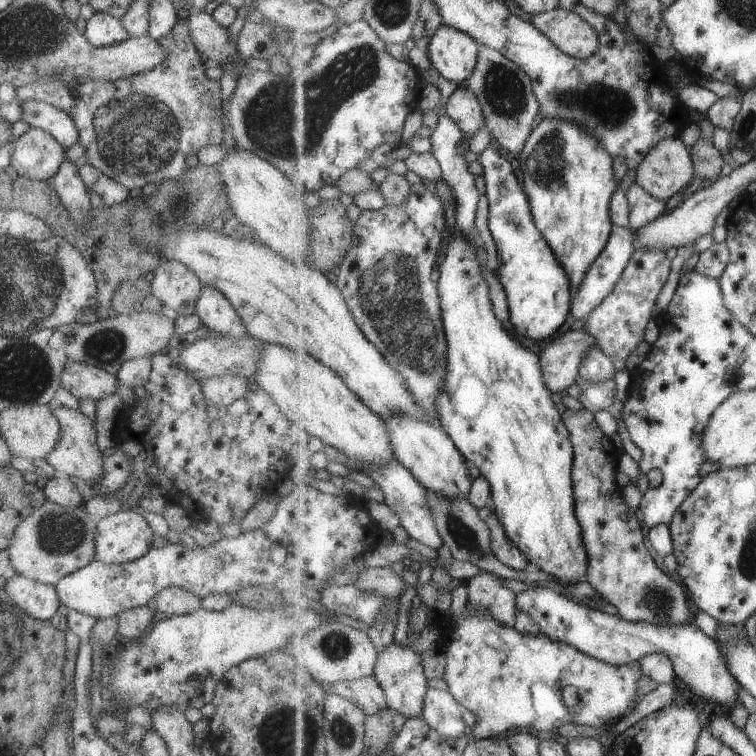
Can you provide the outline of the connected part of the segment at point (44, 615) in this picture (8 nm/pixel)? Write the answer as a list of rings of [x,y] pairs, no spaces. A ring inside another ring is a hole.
[[[16,574],[5,580],[2,588],[15,602],[15,606],[33,619],[49,621],[57,612],[60,602],[54,585]]]

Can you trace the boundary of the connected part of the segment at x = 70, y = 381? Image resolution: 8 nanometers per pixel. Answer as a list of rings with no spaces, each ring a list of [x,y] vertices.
[[[69,362],[67,368],[61,373],[59,384],[77,399],[97,402],[115,393],[120,383],[116,376],[100,368],[81,364],[81,362]]]

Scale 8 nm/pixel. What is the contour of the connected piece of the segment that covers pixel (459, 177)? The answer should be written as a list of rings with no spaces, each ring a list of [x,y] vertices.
[[[441,106],[440,121],[436,128],[433,130],[431,142],[433,142],[433,154],[437,157],[437,160],[441,163],[443,176],[447,180],[447,186],[453,192],[453,196],[457,198],[457,226],[458,230],[461,230],[461,234],[467,234],[467,238],[471,241],[478,241],[477,226],[475,226],[475,220],[477,220],[477,206],[479,206],[479,190],[475,186],[475,174],[471,172],[470,164],[465,161],[465,158],[461,156],[461,152],[458,150],[460,142],[465,141],[465,134],[459,128],[459,124],[449,116],[446,110],[446,106]]]

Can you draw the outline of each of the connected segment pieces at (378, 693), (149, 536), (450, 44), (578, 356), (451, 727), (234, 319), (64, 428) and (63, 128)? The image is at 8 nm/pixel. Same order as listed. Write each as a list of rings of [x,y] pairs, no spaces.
[[[375,675],[349,682],[337,682],[334,685],[328,684],[326,687],[328,692],[335,692],[343,698],[352,700],[366,716],[387,710],[390,706],[386,691],[383,690]]]
[[[119,511],[95,521],[94,560],[105,564],[125,564],[149,552],[153,539],[151,518],[140,511]]]
[[[443,23],[438,33],[430,38],[427,55],[447,81],[459,86],[475,72],[481,45],[470,34]]]
[[[583,329],[568,330],[547,343],[539,354],[547,388],[559,393],[573,386],[580,376],[581,361],[595,344],[597,338]]]
[[[430,688],[422,716],[443,736],[459,738],[467,730],[467,724],[463,720],[465,711],[466,708],[449,691]]]
[[[203,284],[199,298],[196,300],[195,313],[198,314],[201,325],[218,336],[241,338],[246,335],[246,328],[241,318],[221,292]]]
[[[53,403],[50,405],[51,414],[55,416],[59,423],[59,440],[55,448],[44,457],[56,474],[63,474],[67,477],[81,478],[87,485],[97,482],[103,474],[101,468],[101,451],[96,443],[96,426],[87,416],[83,416],[75,408],[67,408],[64,405]]]
[[[18,102],[21,108],[21,119],[30,128],[40,128],[51,134],[64,148],[78,142],[78,132],[71,117],[63,110],[45,104],[45,102]]]

